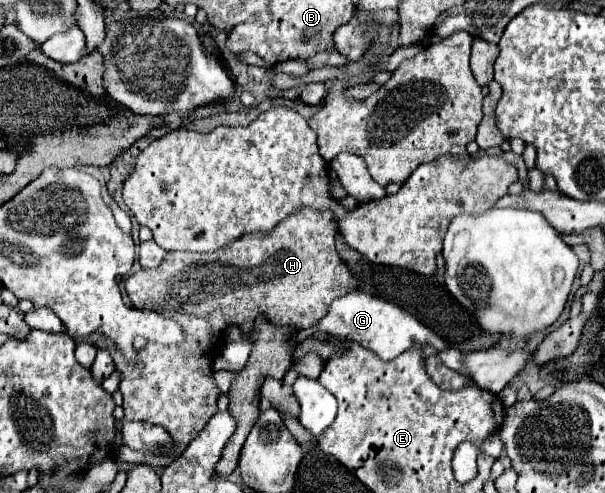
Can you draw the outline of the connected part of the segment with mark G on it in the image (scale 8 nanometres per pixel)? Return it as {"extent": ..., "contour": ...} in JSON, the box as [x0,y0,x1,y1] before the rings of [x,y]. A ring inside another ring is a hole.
{"extent":[289,291,447,361],"contour":[[[349,291],[345,297],[333,301],[329,313],[325,315],[325,319],[321,319],[321,323],[317,323],[315,327],[299,331],[289,342],[296,345],[316,332],[329,333],[329,335],[337,335],[341,339],[357,341],[359,345],[373,351],[375,355],[379,355],[385,361],[395,359],[397,355],[401,355],[403,351],[415,347],[415,345],[421,345],[421,347],[431,345],[437,351],[443,351],[447,347],[445,341],[437,333],[427,329],[413,315],[409,315],[407,311],[397,307],[395,303],[383,301],[383,299],[373,297],[369,293],[363,293],[363,291]]]}

